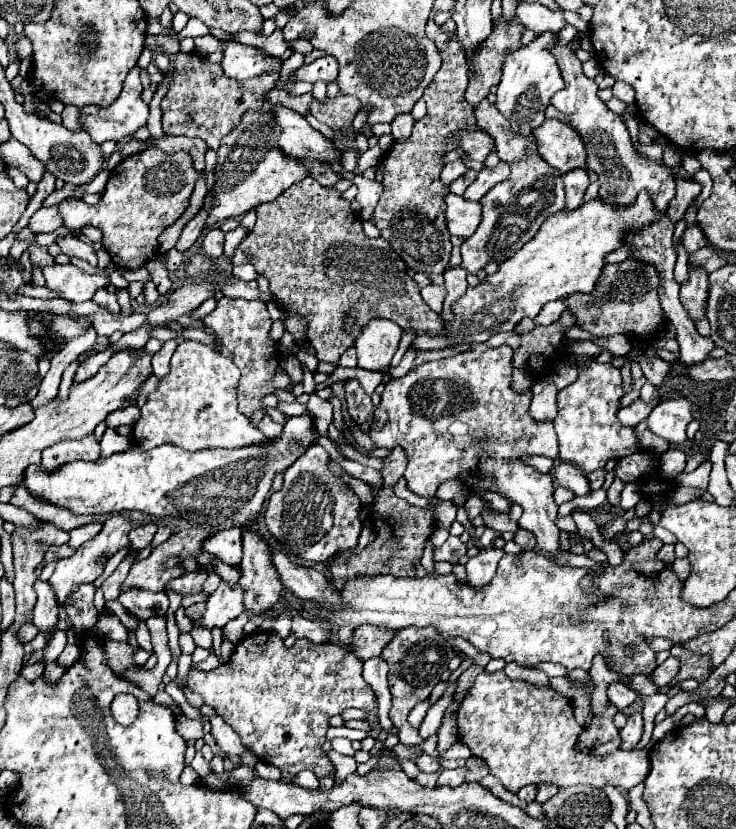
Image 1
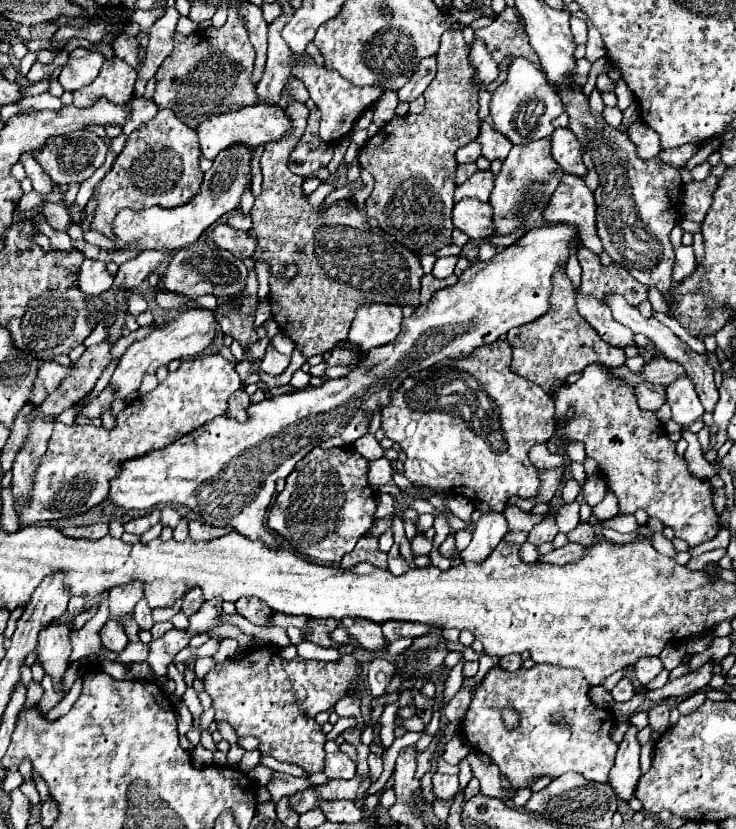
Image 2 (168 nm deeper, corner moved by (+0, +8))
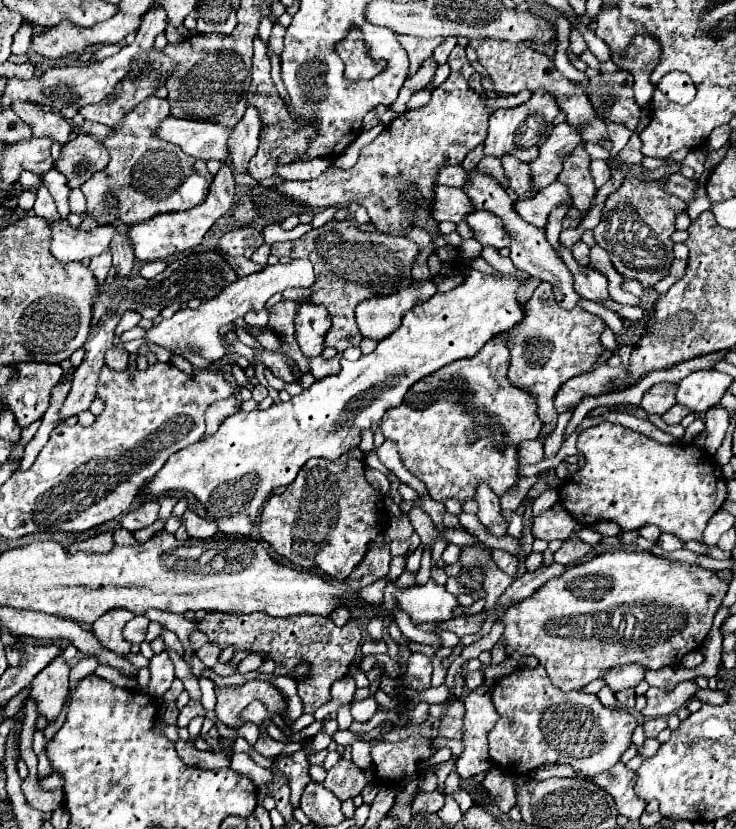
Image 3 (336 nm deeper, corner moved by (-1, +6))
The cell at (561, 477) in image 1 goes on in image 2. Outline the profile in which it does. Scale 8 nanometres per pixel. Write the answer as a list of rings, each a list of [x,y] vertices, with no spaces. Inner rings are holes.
[[[536,444],[536,446],[532,446],[530,460],[532,460],[532,464],[536,464],[536,468],[566,466],[566,458],[564,458],[562,454],[550,454],[548,448],[546,448],[546,444]]]

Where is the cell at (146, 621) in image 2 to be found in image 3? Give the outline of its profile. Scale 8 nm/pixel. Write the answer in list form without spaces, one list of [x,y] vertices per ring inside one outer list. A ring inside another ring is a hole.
[[[135,616],[133,620],[127,622],[125,630],[123,630],[123,636],[131,642],[131,644],[141,644],[145,640],[145,634],[147,634],[147,626],[149,626],[149,618],[147,616]]]

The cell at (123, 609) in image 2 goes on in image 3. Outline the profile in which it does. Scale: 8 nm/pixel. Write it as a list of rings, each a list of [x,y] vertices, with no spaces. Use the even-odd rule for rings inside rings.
[[[113,608],[105,612],[103,618],[93,622],[95,636],[103,644],[103,648],[113,650],[115,654],[127,654],[131,650],[131,642],[123,638],[123,628],[133,616],[135,614],[125,608]]]

